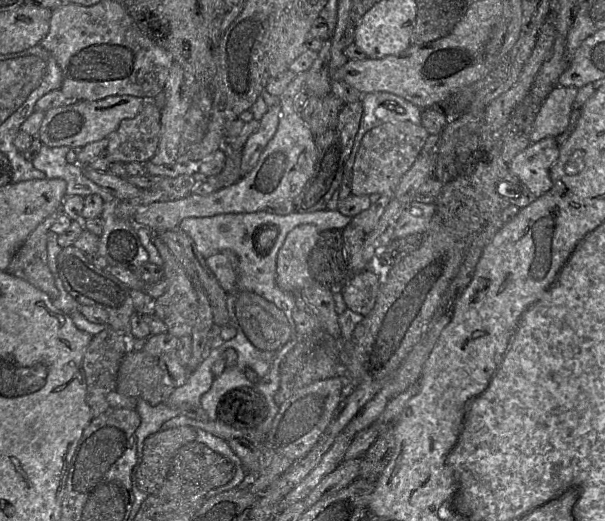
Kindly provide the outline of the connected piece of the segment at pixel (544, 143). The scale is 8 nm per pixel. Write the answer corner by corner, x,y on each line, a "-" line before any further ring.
546,137
530,143
508,163
510,172
520,180
519,184
509,186
515,190
529,191
535,197
543,195
552,187
550,169
559,153
556,137

